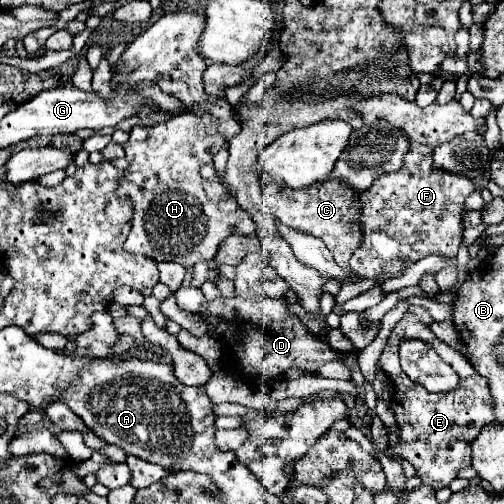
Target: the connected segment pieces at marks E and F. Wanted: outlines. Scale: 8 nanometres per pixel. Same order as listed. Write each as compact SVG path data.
M404 314L404 318L396 324L394 332L390 334L388 342L396 342L392 348L386 348L380 364L384 372L392 380L392 396L390 396L390 408L396 416L396 422L400 426L400 440L402 444L394 448L394 454L400 458L406 458L414 468L416 474L422 478L426 486L432 488L446 488L456 478L456 472L470 466L470 442L480 434L480 430L494 422L492 414L492 398L488 390L488 382L470 366L470 362L462 362L460 370L460 384L454 392L446 394L430 394L420 384L414 384L408 376L404 376L404 370L398 362L398 346L404 338L422 338L424 342L432 344L439 356L445 362L460 363L460 351L441 342L430 332L428 326L424 326L414 314Z
M412 142L410 150L404 156L404 166L398 172L390 172L380 176L370 190L358 196L358 224L362 228L362 242L360 248L352 254L350 268L362 278L382 278L384 264L390 260L404 260L404 262L418 262L430 254L442 256L446 260L454 260L458 248L462 244L462 206L464 200L476 190L470 178L444 172L434 168L432 164L432 148L424 148L424 144Z

